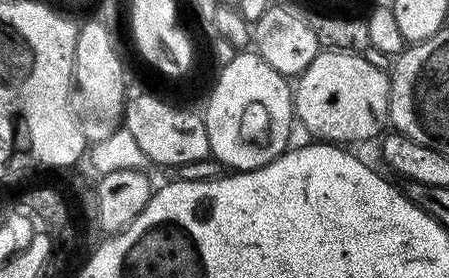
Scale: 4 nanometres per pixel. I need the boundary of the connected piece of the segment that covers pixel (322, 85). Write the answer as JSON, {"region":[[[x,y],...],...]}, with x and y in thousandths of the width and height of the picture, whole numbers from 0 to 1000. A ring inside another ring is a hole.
{"region":[[[722,176],[657,302],[657,424],[704,489],[697,496],[739,522],[771,529],[777,507],[840,496],[866,432],[869,320],[866,266],[833,241],[808,194]]]}

